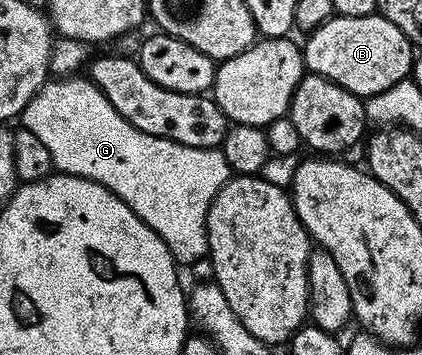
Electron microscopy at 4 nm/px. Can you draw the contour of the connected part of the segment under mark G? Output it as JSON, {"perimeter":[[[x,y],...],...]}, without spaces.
{"perimeter":[[[81,75],[48,80],[28,101],[21,123],[46,144],[58,172],[99,182],[123,199],[167,243],[173,260],[179,265],[195,263],[208,254],[206,221],[210,205],[233,175],[220,148],[191,148],[141,131],[115,111],[93,81]]]}

